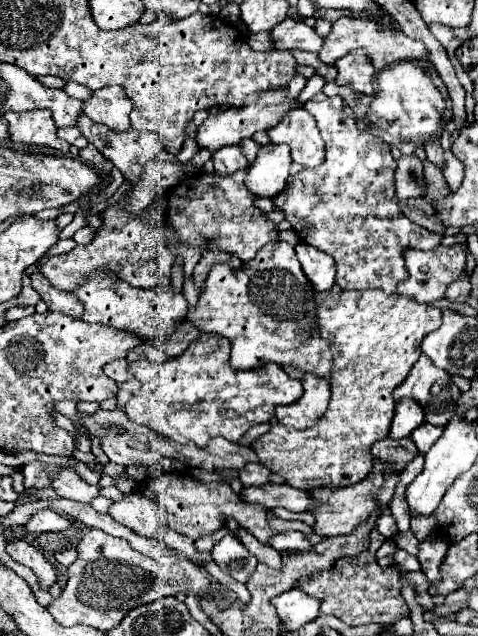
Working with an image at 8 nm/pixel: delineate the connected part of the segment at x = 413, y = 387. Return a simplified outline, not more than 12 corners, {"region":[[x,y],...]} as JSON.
{"region":[[420,354],[398,388],[424,408],[426,422],[444,424],[460,396],[446,370]]}

